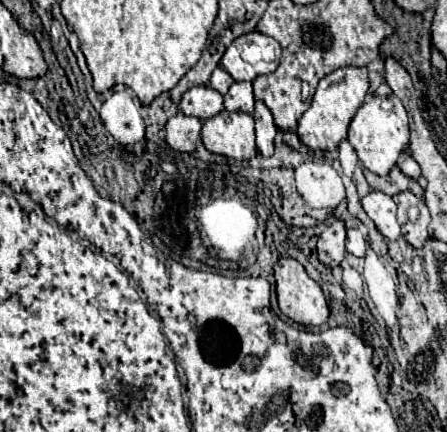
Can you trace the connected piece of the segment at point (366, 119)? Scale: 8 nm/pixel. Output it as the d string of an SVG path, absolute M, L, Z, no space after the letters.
M369 95L349 125L349 143L357 151L363 167L377 175L387 175L409 143L409 119L403 101L397 95Z

